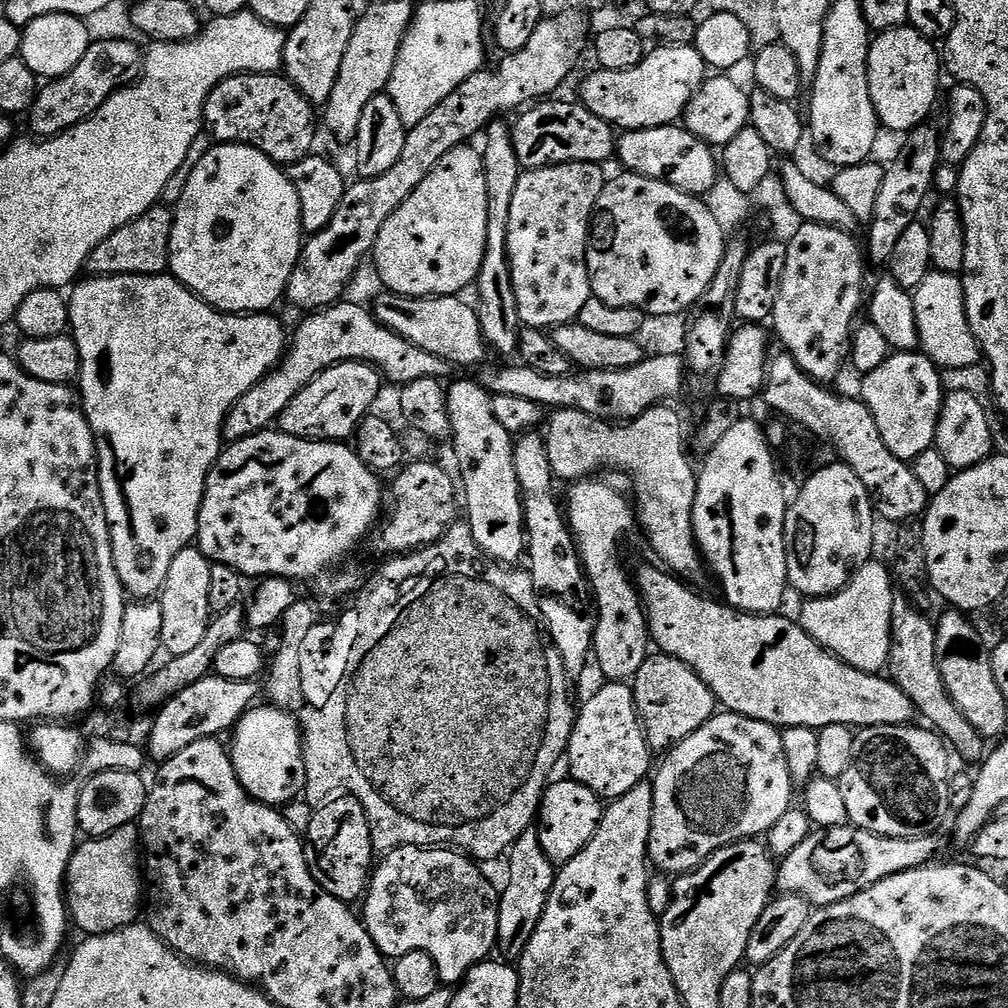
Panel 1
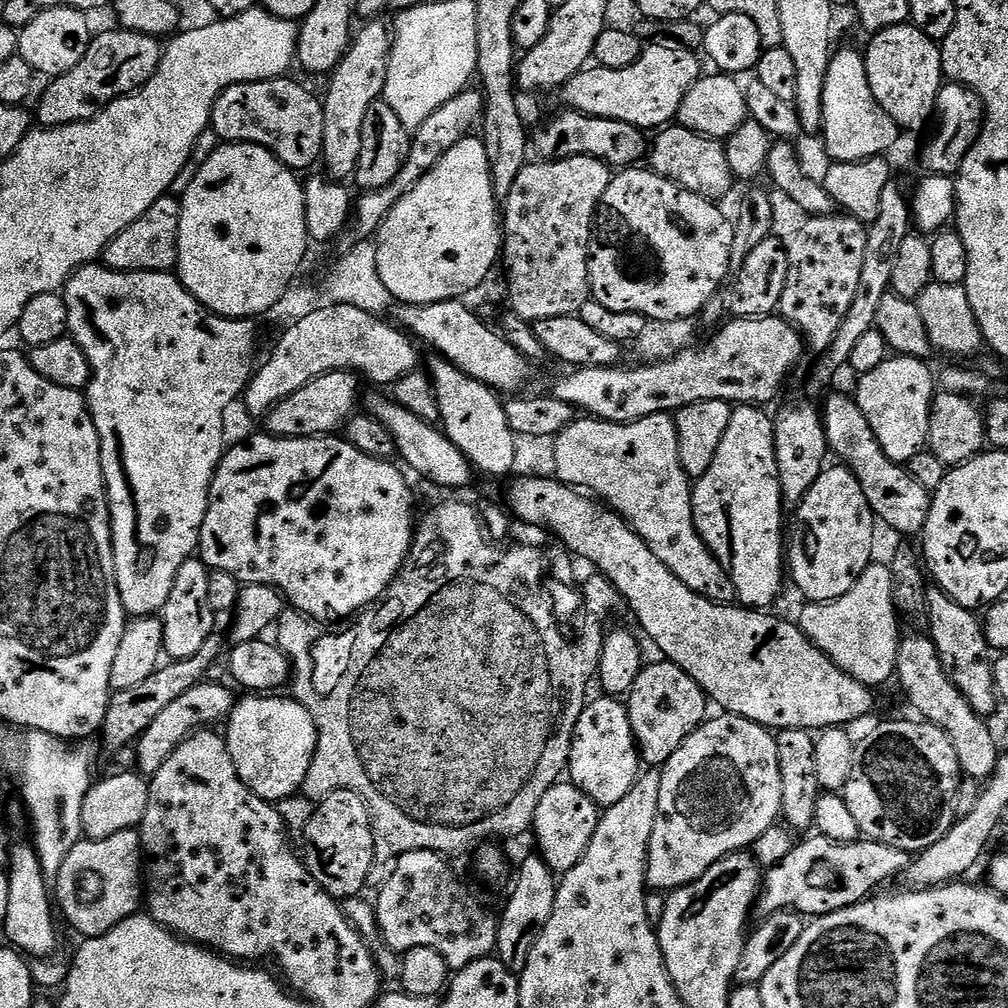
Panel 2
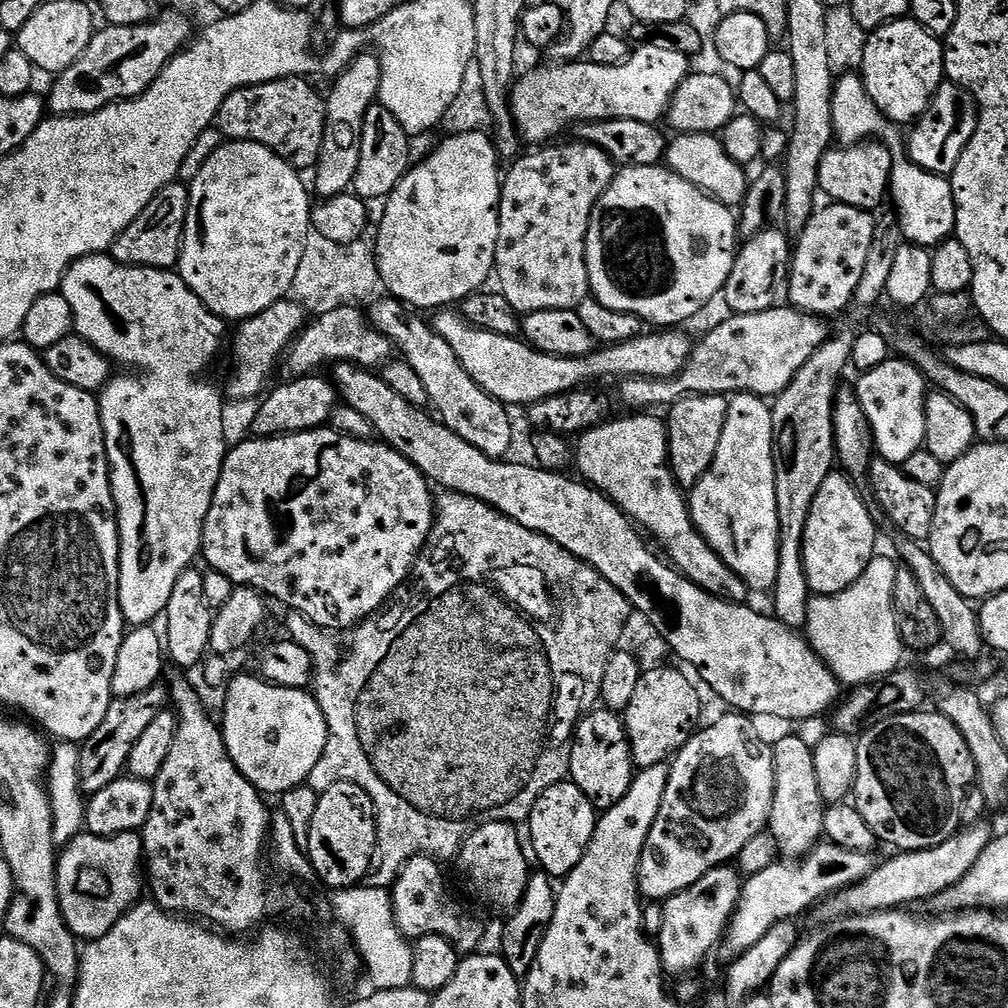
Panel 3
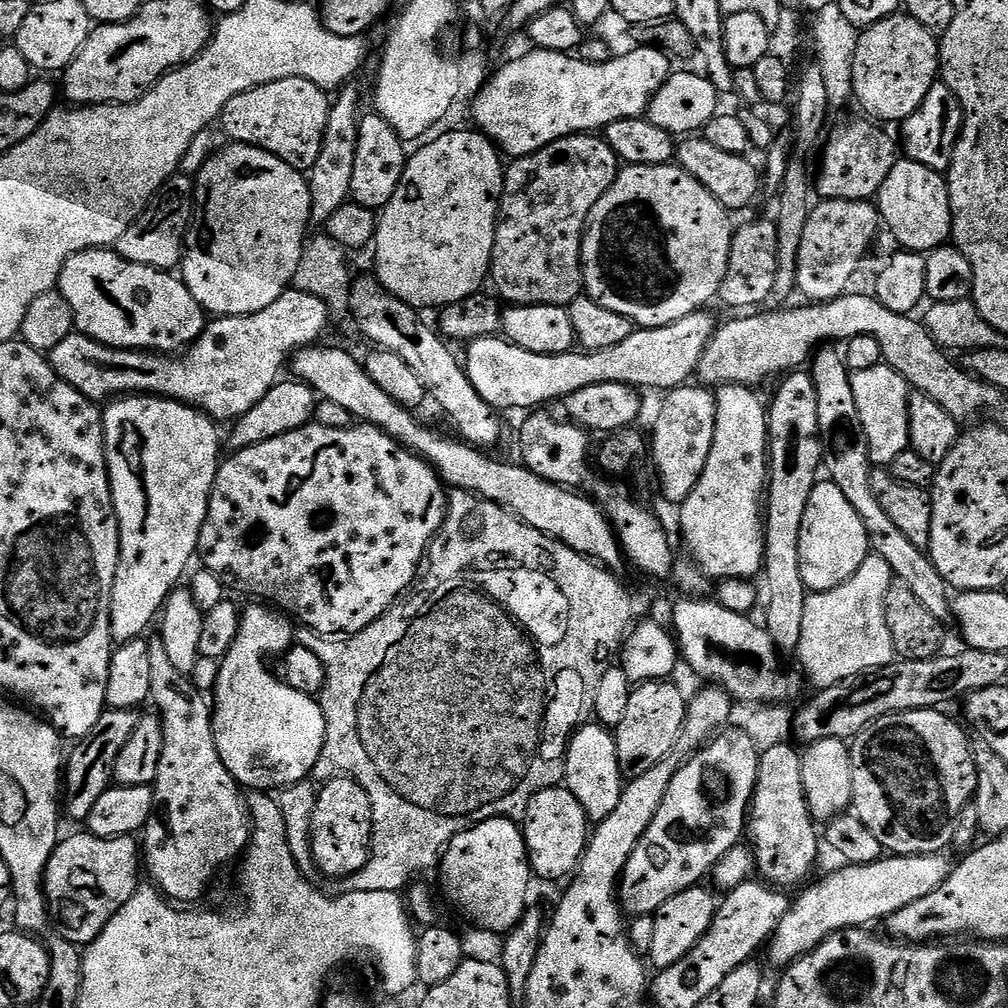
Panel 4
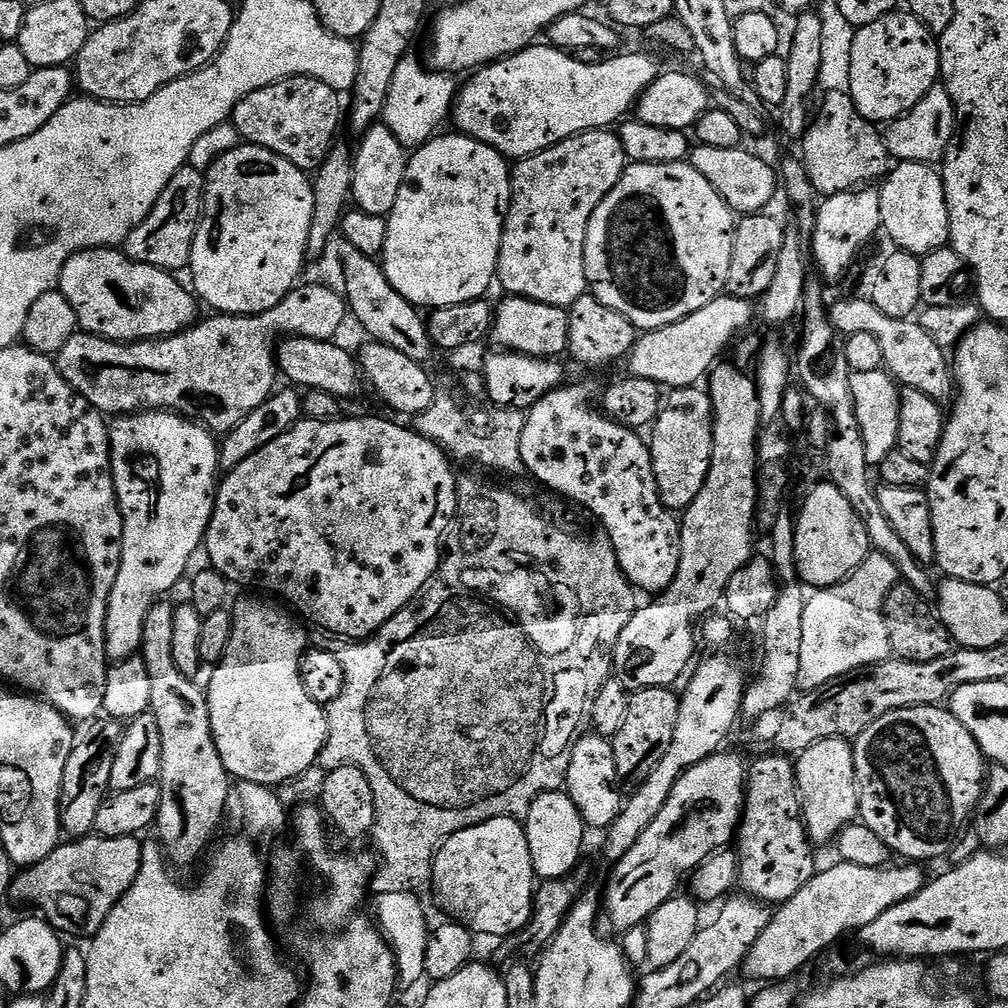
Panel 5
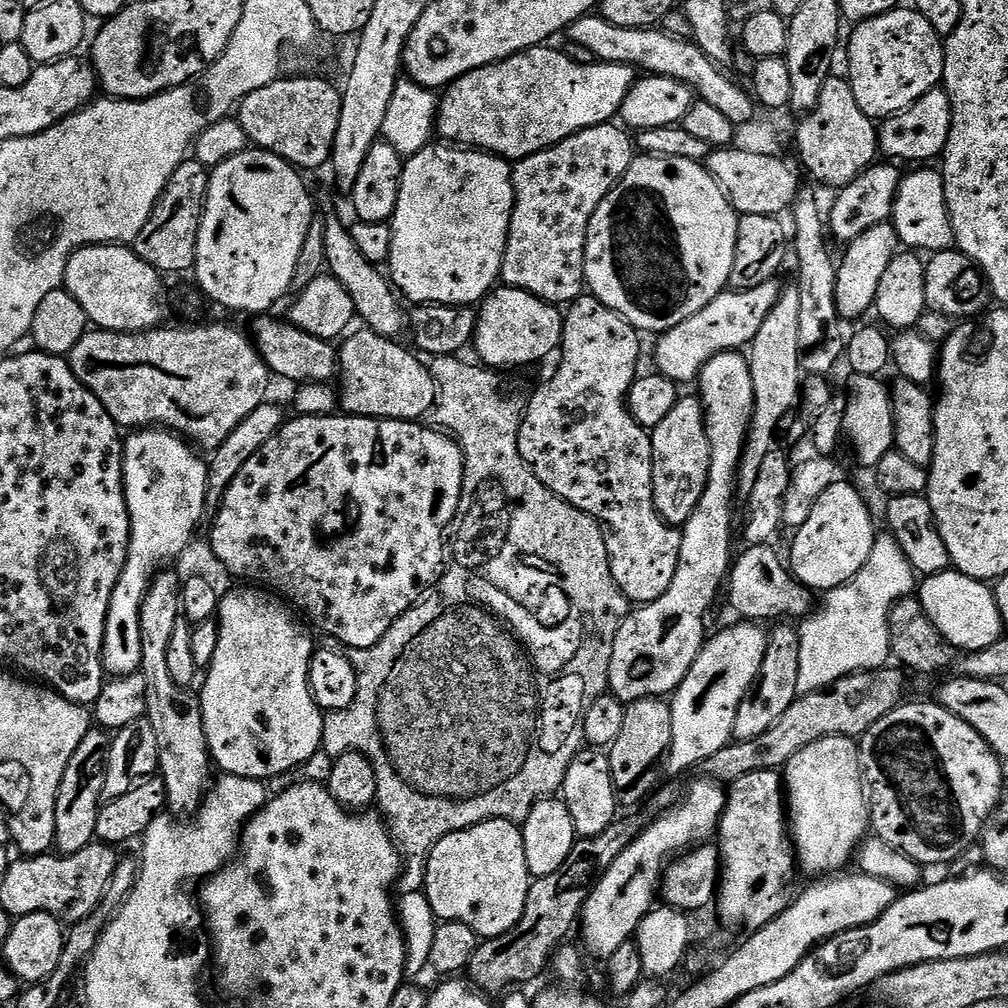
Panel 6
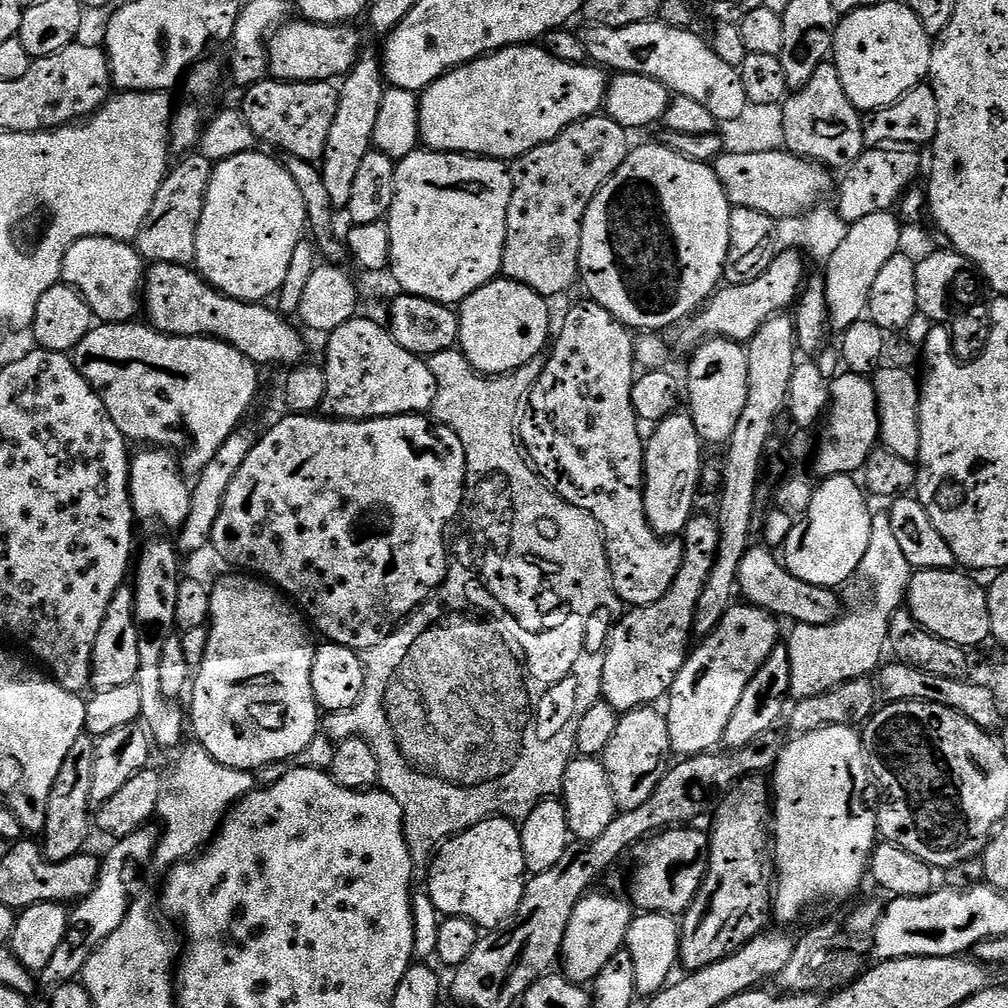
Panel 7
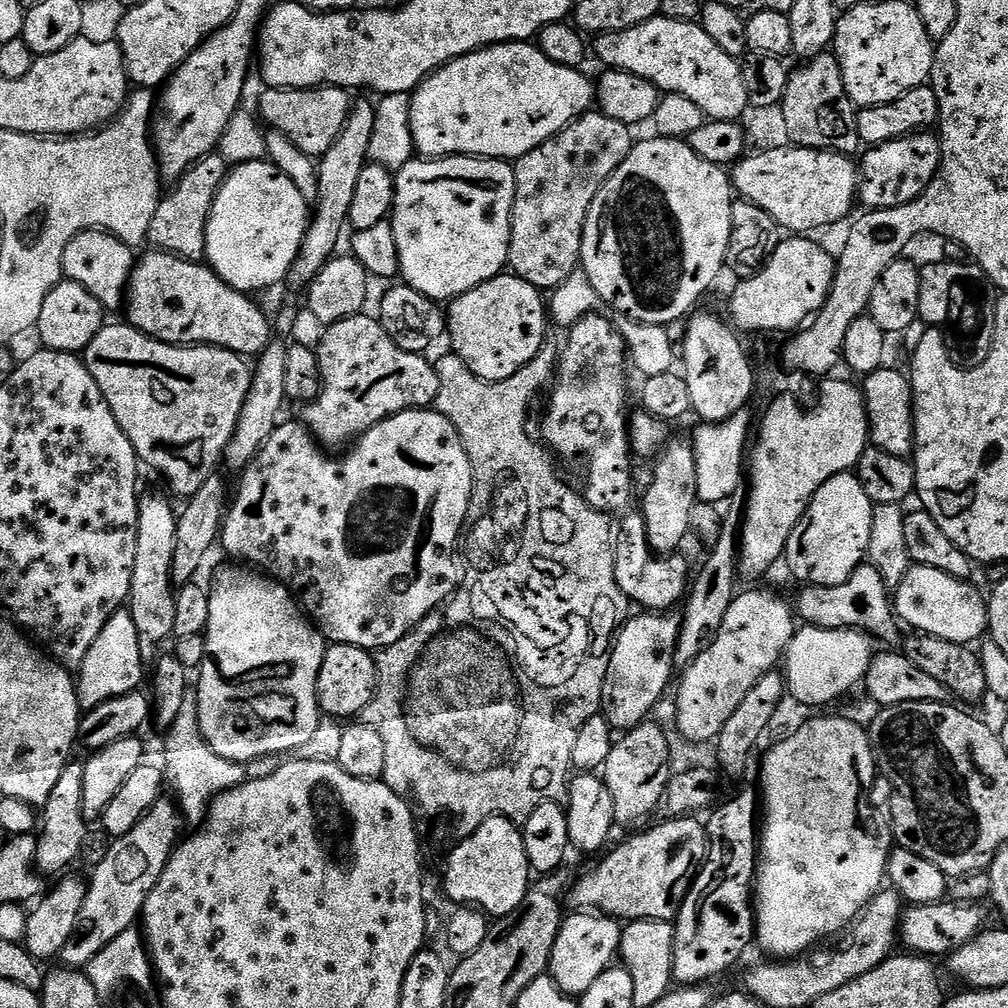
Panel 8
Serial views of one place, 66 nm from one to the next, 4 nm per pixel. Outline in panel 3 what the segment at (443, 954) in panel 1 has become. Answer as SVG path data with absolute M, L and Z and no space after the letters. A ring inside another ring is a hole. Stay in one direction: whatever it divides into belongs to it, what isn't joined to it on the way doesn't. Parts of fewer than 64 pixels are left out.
M416 856L404 865L390 894L396 925L405 939L440 936L450 941L462 954L475 953L484 936L484 926L454 898L437 864L431 857Z

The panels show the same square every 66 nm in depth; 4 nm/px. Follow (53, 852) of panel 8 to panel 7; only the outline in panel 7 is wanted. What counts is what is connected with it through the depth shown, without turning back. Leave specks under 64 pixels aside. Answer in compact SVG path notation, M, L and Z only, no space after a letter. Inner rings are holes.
M87 734L80 736L70 749L70 754L66 754L66 762L62 762L58 778L54 778L54 790L50 790L46 826L42 833L42 851L44 857L55 864L81 855L85 851L84 843L88 840L88 831L93 831L90 813L94 806L90 802L90 790L94 782L96 745L97 741L93 737Z

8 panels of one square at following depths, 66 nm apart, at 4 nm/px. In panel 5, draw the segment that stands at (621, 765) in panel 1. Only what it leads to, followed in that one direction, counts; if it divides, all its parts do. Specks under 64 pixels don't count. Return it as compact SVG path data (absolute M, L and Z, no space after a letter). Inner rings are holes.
M581 735L572 746L568 759L566 791L589 829L607 830L620 816L622 807L622 792L617 784L612 742L607 736L583 736Z

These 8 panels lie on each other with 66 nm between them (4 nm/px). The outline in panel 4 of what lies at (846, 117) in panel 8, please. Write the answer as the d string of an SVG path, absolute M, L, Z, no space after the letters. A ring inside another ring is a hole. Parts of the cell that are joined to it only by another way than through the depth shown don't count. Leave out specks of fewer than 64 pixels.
M868 118L848 120L833 127L822 144L820 173L815 173L814 188L825 200L872 200L890 175L898 159L898 144L883 132L879 123Z

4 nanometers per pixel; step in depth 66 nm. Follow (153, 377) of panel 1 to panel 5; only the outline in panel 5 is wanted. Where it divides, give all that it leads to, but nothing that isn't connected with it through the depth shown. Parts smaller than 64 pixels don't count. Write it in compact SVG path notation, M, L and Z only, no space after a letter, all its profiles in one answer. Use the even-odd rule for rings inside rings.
M89 248L87 252L76 252L64 263L60 275L58 290L74 306L77 325L83 331L107 340L135 342L137 340L155 340L166 336L177 336L180 332L197 323L196 304L198 300L187 287L179 284L171 272L160 268L139 264L125 256L123 251L111 248ZM138 412L113 419L110 424L110 435L112 438L112 477L116 487L116 497L120 503L120 513L124 523L124 533L122 534L122 554L120 555L120 565L118 566L118 578L114 578L114 586L110 590L108 599L108 609L106 610L106 634L104 635L104 652L108 655L109 661L128 660L131 656L137 655L142 642L142 630L146 622L146 614L155 604L179 582L189 571L188 563L192 560L192 555L201 551L204 543L204 535L208 529L208 523L212 517L212 506L216 489L218 487L218 469L220 468L220 449L218 440L209 429L203 424L188 419L186 416L177 416L174 412Z

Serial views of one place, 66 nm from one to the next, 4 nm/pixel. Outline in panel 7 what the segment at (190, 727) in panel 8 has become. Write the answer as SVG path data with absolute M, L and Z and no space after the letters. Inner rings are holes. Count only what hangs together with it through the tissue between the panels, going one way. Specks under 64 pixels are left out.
M198 742L185 743L175 753L175 756L176 761L168 769L163 769L162 794L158 798L156 807L156 816L164 819L164 832L162 828L158 836L155 863L161 864L164 870L193 859L201 849L211 844L213 836L219 832L220 825L224 823L228 813L231 812L233 804L256 791L258 787L255 771L247 772L241 768L231 768L218 762Z

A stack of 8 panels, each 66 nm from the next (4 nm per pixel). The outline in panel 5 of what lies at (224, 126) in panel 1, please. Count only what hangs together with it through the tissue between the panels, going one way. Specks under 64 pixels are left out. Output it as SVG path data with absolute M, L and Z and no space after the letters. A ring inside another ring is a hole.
M291 76L289 80L279 80L242 98L232 111L230 120L241 141L270 150L312 174L337 143L336 131L340 124L342 128L340 96L341 93L326 86L326 82L318 82L309 76Z

